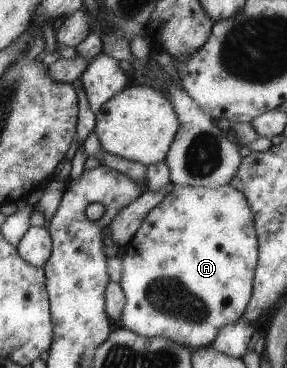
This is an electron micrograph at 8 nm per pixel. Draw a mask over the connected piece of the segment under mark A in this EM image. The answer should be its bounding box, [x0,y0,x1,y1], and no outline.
[115,183,258,350]

